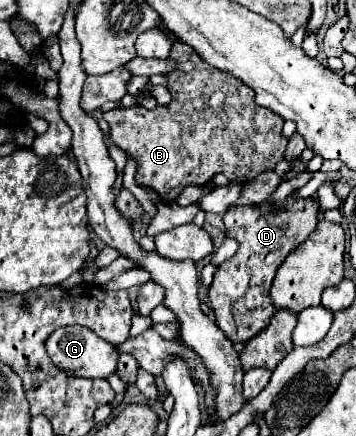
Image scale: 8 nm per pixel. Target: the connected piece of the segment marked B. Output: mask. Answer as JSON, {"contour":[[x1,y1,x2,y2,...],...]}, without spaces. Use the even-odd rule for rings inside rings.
{"contour":[[163,29,171,41,171,55,169,59,175,63,175,69,169,71,167,77,167,89,171,93,169,105,157,105,155,109,145,109,139,105,133,107,117,107,107,113,103,113,103,119,111,127,111,139,117,147,121,147,127,155,135,157,139,167,135,181,137,185,151,187,163,201,177,201,181,191,189,185,205,185,215,175,223,173,227,179,243,179,251,181,261,171,273,169,277,163,283,161,283,153,287,149,287,139,283,137,283,117,273,113,267,107,261,107,255,103,255,93,245,83,239,83,231,73,215,71,215,67,207,67,187,43,183,43,173,31]]}

